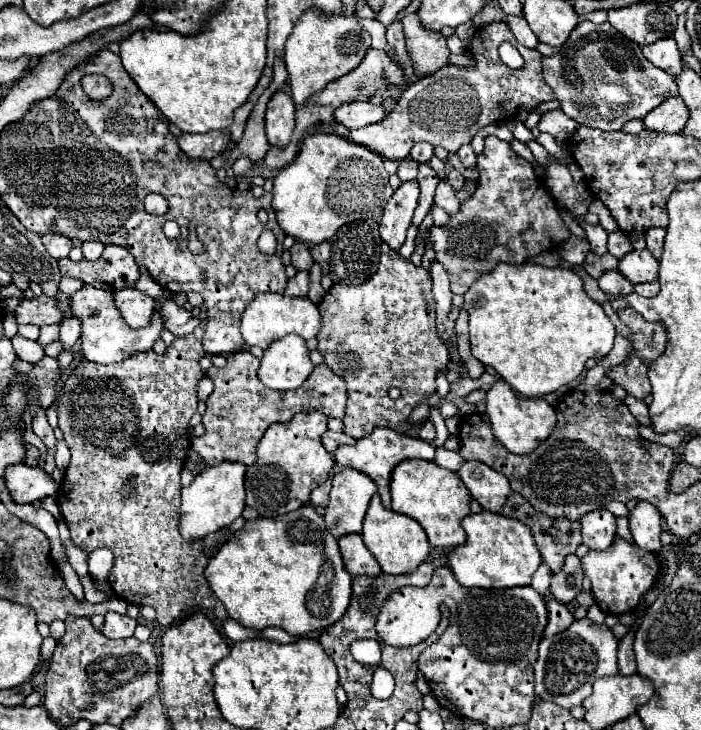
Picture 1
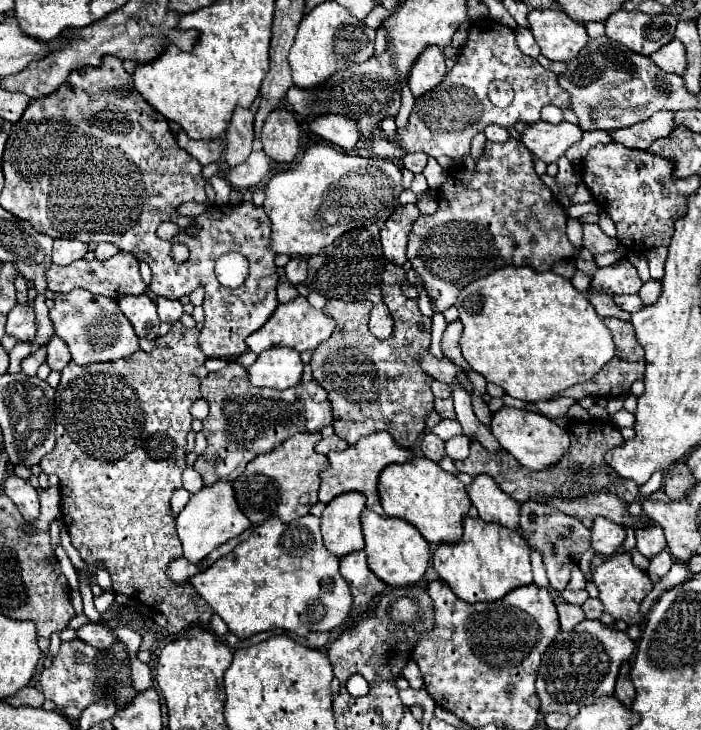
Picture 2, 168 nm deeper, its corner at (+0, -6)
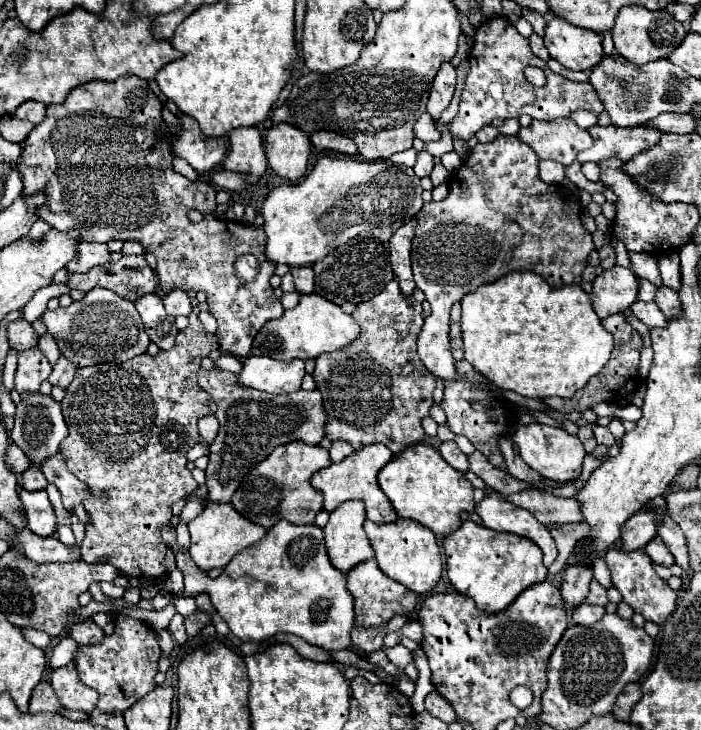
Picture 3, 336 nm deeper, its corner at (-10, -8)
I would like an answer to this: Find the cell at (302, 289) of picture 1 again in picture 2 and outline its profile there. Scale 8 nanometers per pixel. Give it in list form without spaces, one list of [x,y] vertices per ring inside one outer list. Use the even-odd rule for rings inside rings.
[[[282,282],[282,284],[278,284],[276,290],[278,290],[278,302],[290,302],[292,298],[298,296],[298,290],[292,282]]]

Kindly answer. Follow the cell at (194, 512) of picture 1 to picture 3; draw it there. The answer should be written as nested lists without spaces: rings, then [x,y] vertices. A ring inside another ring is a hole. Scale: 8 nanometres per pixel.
[[[206,502],[202,514],[198,514],[190,524],[190,554],[192,560],[198,564],[200,570],[208,572],[212,568],[224,568],[234,554],[240,550],[248,548],[250,544],[258,542],[266,530],[258,524],[252,524],[244,516],[238,516],[238,512],[230,504],[216,504],[216,502]]]

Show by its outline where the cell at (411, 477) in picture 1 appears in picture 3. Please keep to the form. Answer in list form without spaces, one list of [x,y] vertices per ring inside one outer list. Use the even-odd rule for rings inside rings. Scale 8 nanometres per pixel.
[[[412,444],[394,456],[378,474],[378,484],[390,498],[400,518],[410,518],[436,534],[452,534],[460,528],[460,512],[474,512],[472,484],[464,474],[454,470],[436,448],[428,444]]]

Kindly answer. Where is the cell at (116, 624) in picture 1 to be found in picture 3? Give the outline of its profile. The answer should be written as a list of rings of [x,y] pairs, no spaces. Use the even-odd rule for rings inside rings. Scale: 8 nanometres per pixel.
[[[74,620],[66,634],[78,644],[96,644],[104,638],[104,632],[92,620]]]

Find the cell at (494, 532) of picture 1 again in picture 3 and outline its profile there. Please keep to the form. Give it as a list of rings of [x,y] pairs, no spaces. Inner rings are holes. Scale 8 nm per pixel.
[[[470,520],[444,538],[444,554],[452,586],[460,594],[474,598],[476,606],[490,614],[506,610],[528,586],[546,580],[542,550],[534,542],[520,538],[518,534],[494,532]]]

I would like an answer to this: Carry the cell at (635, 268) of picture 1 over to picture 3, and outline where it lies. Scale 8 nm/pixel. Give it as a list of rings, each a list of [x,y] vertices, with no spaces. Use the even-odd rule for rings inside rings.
[[[614,266],[592,282],[592,306],[600,318],[624,312],[638,296],[638,278],[632,270]]]

